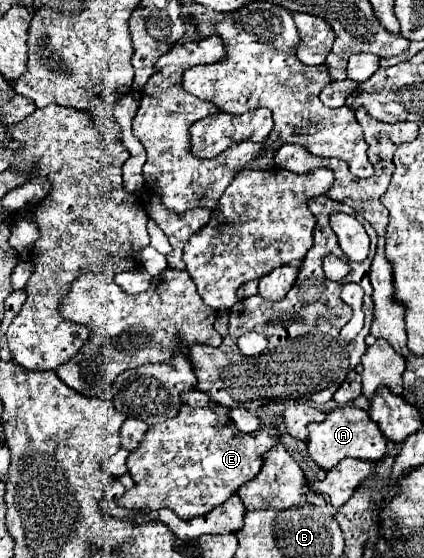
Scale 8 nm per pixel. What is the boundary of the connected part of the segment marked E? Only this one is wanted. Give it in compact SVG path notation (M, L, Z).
M182 404L180 412L174 418L150 426L138 448L130 452L126 464L134 480L134 488L128 490L118 500L118 504L126 508L142 508L142 510L170 508L182 520L190 520L200 514L206 514L214 506L228 500L232 492L236 492L242 484L256 478L256 474L264 466L264 454L270 448L274 448L280 442L280 438L282 434L272 424L262 426L252 434L246 434L240 432L228 416L216 416L210 408L190 408Z

